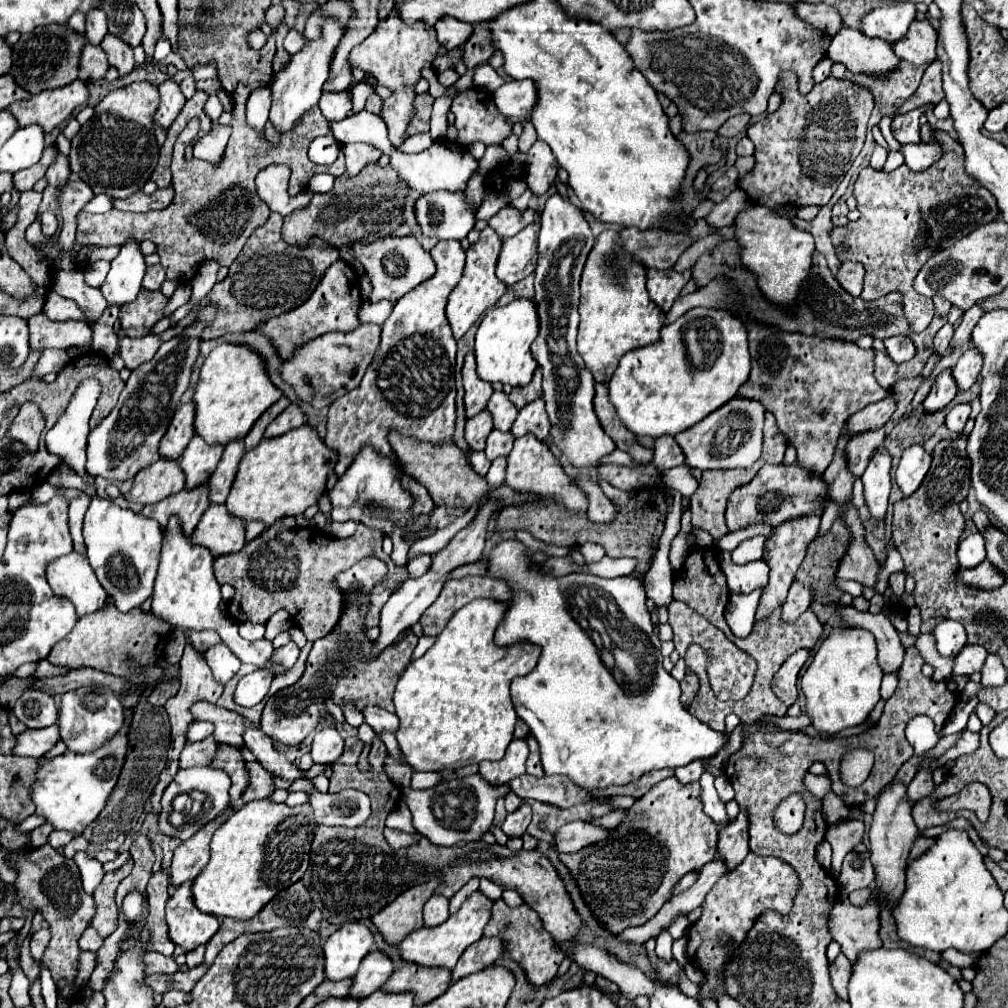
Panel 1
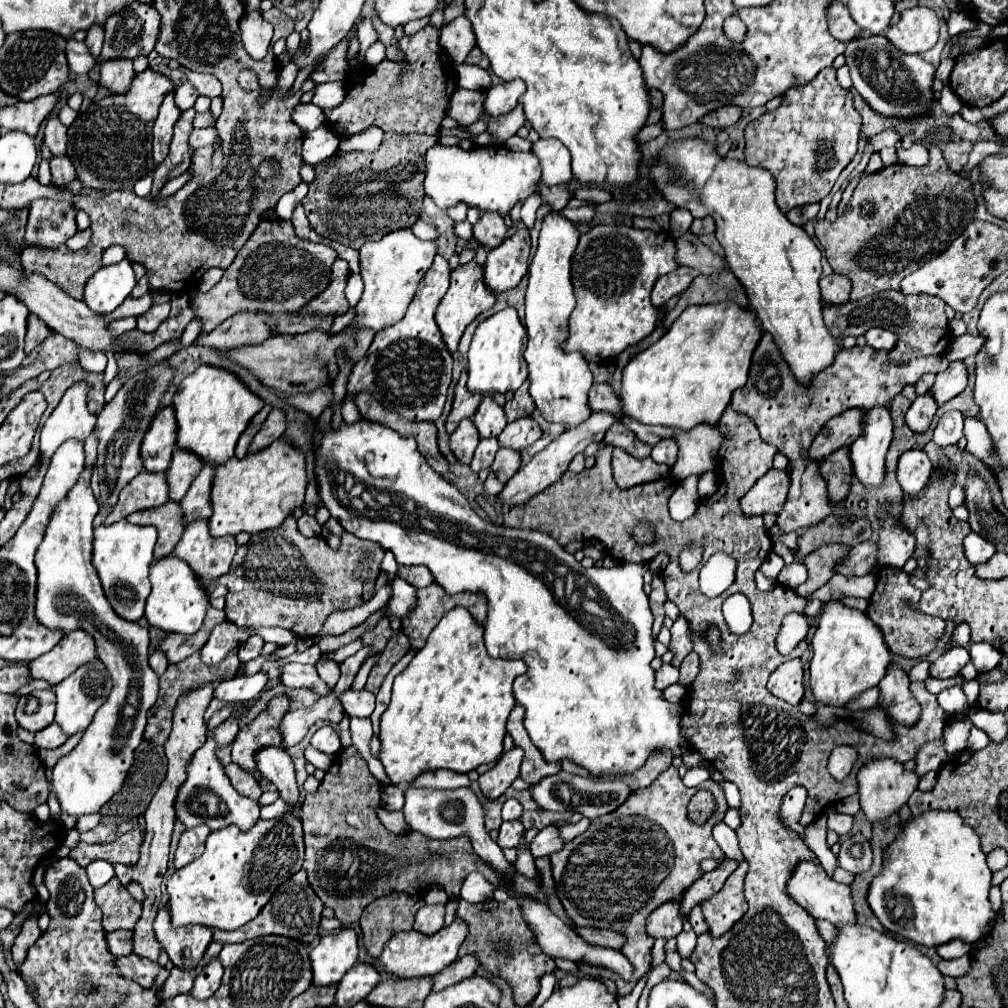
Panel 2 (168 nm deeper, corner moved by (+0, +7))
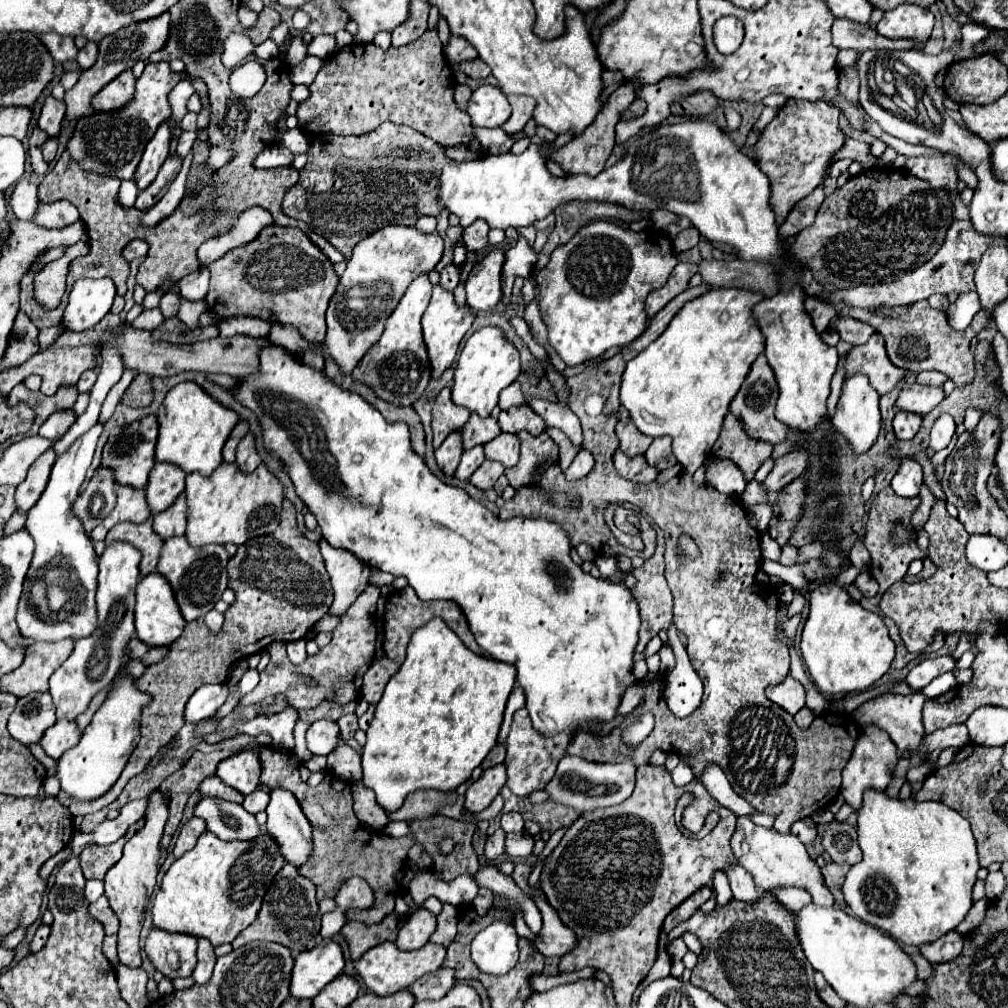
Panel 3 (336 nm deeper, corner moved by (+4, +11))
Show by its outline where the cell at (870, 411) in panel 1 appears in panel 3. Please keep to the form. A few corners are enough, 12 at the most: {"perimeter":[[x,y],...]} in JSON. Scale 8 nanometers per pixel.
{"perimeter":[[791,451],[775,461],[767,487],[781,491],[809,465],[809,451]]}

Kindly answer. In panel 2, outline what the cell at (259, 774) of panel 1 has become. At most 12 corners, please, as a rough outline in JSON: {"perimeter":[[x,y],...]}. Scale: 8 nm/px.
{"perimeter":[[229,763],[225,775],[235,791],[249,799],[261,797],[261,785],[239,765]]}

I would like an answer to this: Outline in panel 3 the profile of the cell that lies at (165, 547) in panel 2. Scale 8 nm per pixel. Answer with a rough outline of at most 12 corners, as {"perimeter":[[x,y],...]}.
{"perimeter":[[117,523],[105,541],[123,539],[143,551],[141,575],[155,571],[163,539],[143,523]]}

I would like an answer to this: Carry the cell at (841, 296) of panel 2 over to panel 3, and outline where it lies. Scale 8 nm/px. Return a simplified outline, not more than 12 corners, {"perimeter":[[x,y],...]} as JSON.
{"perimeter":[[807,295],[807,311],[823,333],[837,309],[829,301]]}

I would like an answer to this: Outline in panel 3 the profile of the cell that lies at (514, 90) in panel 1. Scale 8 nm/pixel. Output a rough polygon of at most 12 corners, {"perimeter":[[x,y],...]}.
{"perimeter":[[499,87],[473,91],[467,113],[477,127],[499,127],[511,105]]}

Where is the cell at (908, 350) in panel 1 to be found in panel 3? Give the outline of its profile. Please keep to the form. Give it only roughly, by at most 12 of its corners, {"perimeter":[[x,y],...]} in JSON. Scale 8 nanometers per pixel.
{"perimeter":[[837,317],[831,329],[851,345],[863,345],[875,333],[871,325]]}

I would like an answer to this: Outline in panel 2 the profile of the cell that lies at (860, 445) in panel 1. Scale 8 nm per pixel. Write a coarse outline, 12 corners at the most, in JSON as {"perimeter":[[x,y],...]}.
{"perimeter":[[849,447],[821,461],[829,503],[837,505],[851,485]]}

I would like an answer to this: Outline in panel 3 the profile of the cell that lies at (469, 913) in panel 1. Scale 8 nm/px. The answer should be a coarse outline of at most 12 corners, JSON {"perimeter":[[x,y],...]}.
{"perimeter":[[393,941],[367,951],[355,969],[369,991],[391,995],[443,965],[447,949]]}

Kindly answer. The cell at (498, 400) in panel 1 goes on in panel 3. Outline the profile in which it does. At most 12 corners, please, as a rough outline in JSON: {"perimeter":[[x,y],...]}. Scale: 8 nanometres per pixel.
{"perimeter":[[471,413],[461,429],[463,447],[489,443],[499,433],[495,417]]}

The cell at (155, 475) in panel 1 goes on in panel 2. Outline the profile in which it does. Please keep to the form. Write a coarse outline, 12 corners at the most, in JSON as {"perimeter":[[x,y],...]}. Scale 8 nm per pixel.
{"perimeter":[[139,473],[103,525],[169,501],[165,473]]}

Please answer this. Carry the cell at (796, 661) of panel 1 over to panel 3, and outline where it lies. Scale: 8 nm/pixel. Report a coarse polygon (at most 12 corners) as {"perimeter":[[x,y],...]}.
{"perimeter":[[787,675],[765,689],[789,713],[805,707],[805,687]]}

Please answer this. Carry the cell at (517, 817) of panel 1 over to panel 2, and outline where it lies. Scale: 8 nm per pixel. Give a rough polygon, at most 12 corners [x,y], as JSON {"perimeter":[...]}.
{"perimeter":[[505,821],[499,829],[501,849],[517,847],[523,825]]}

